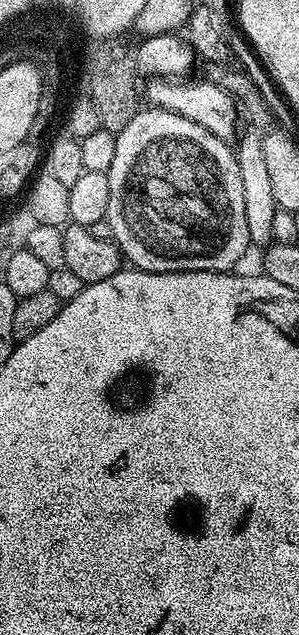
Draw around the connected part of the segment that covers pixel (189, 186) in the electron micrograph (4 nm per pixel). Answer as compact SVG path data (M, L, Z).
M147 106L145 109L139 110L132 121L125 126L124 131L117 134L118 140L116 141L116 157L112 157L112 165L109 169L110 188L112 193L108 196L108 213L106 220L112 225L112 233L114 234L113 240L117 243L118 248L122 250L125 262L133 265L139 271L225 271L229 272L242 259L242 254L252 247L250 242L250 234L248 233L248 217L246 216L246 202L244 201L244 181L240 177L240 169L238 168L238 156L232 150L231 144L220 141L220 137L212 137L212 133L208 133L208 129L204 129L204 125L200 125L196 121L188 121L188 117L182 117L180 113L172 111L165 111L159 107Z

